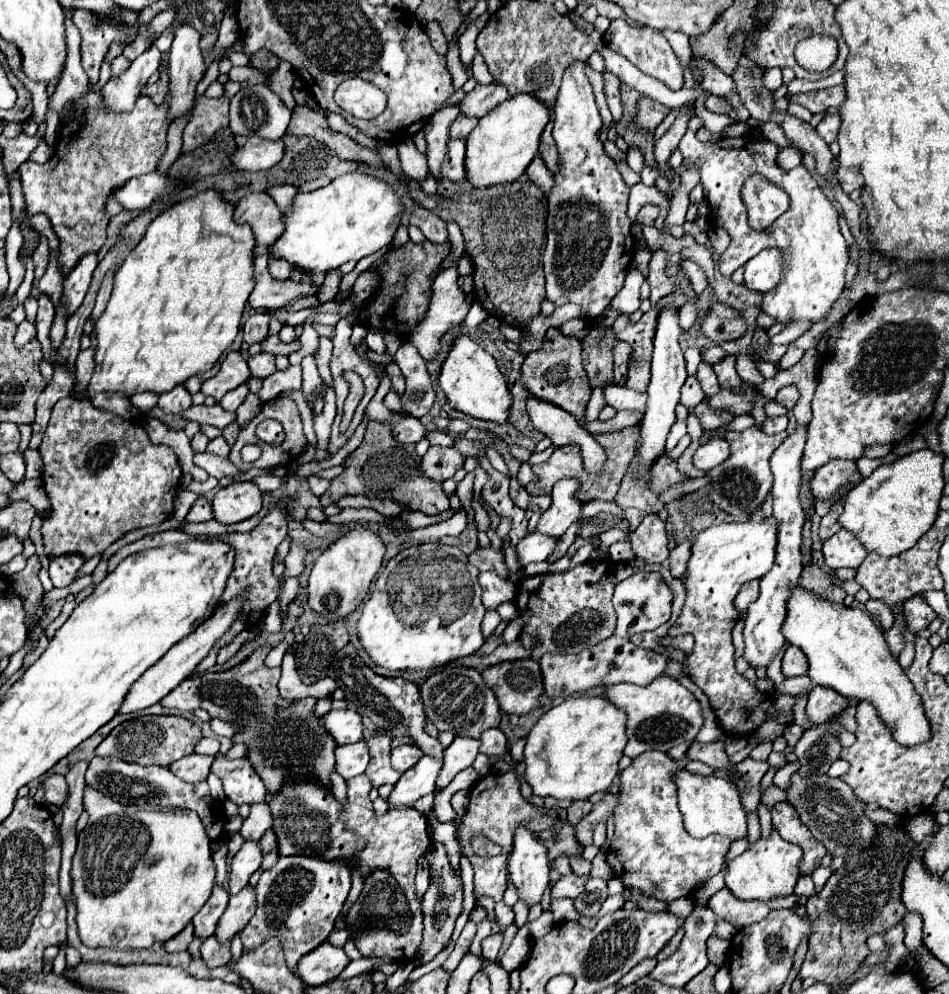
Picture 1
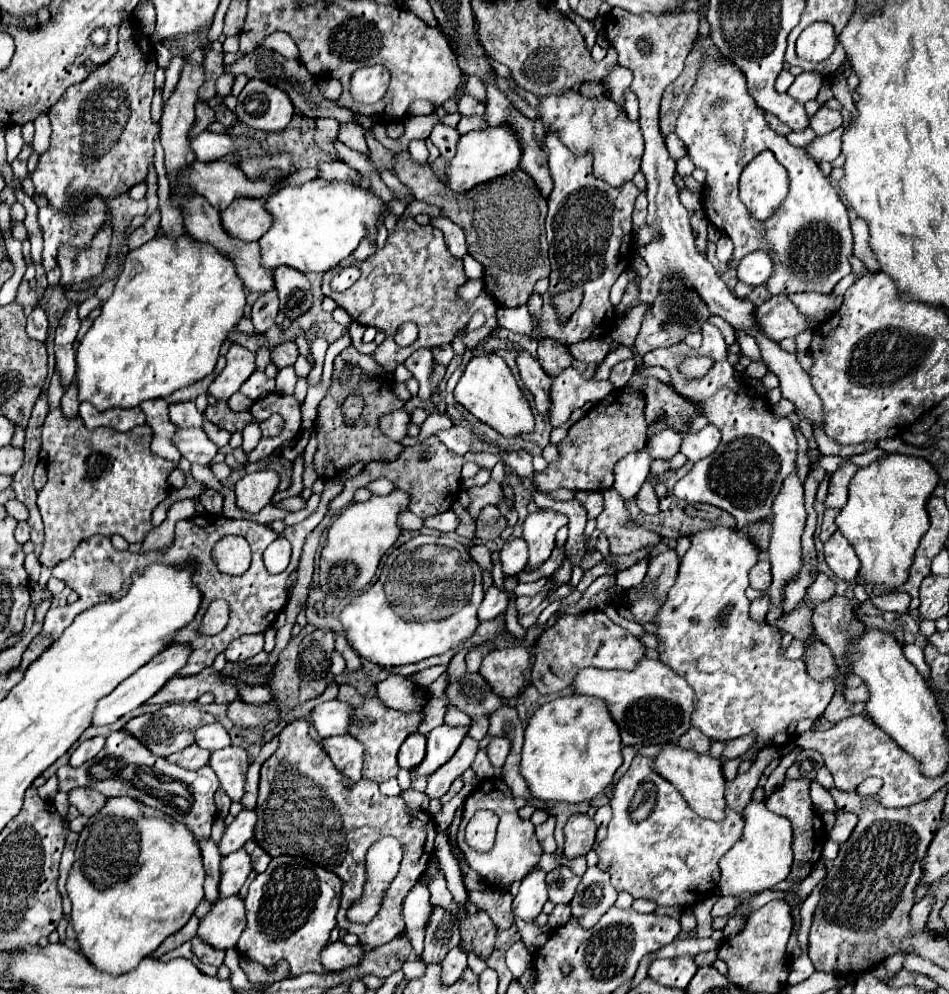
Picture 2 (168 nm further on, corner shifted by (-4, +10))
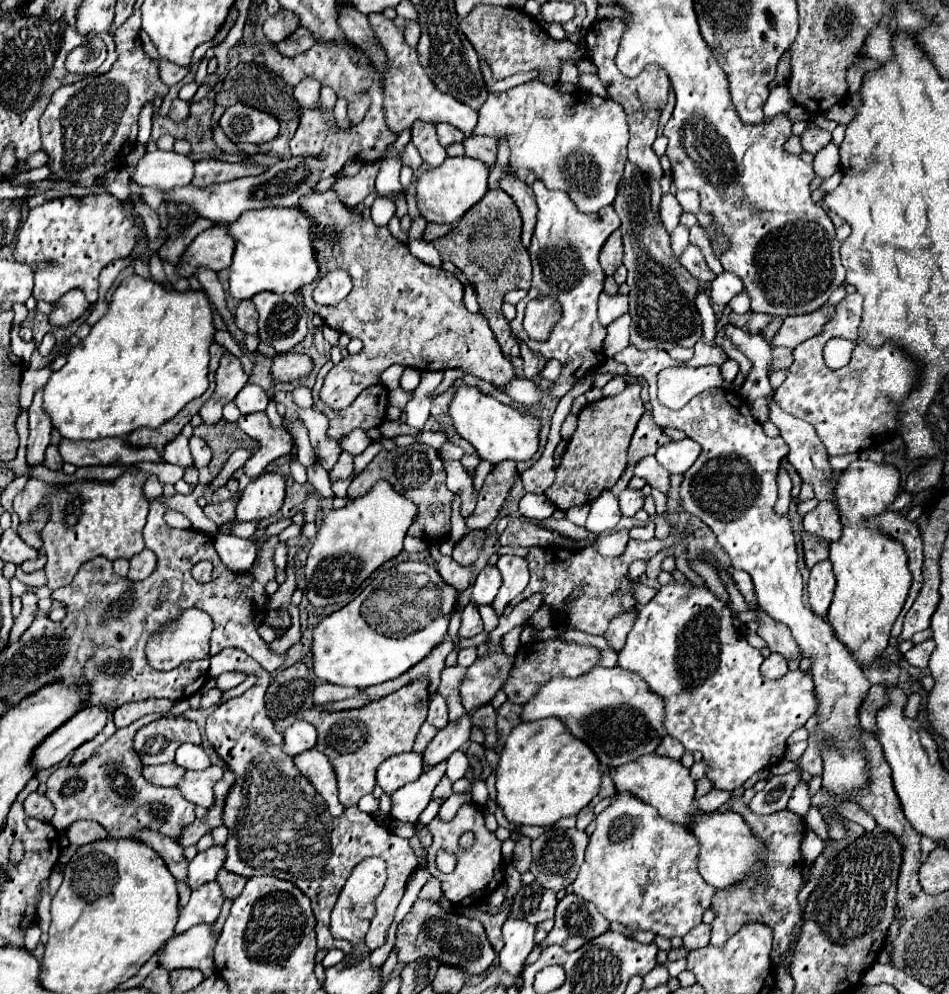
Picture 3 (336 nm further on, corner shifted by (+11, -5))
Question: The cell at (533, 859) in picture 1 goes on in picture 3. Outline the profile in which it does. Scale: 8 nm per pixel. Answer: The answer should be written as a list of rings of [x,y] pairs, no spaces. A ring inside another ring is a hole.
[[[508,917],[502,927],[504,949],[500,951],[498,961],[500,961],[500,967],[504,967],[504,971],[508,971],[514,977],[522,973],[526,957],[536,945],[534,931],[536,927],[532,927],[530,923],[524,923],[524,919],[512,919],[512,917]]]

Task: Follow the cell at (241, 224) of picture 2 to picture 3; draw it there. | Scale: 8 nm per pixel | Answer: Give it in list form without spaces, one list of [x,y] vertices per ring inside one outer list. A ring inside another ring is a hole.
[[[214,225],[202,231],[188,245],[188,249],[180,257],[180,267],[176,269],[176,273],[178,277],[194,277],[198,267],[220,273],[222,269],[230,267],[232,251],[234,243],[232,237],[228,237],[226,225]]]

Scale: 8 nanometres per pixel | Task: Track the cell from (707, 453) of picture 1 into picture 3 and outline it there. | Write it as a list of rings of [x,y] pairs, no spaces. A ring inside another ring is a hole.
[[[692,439],[670,441],[656,451],[658,463],[670,473],[686,473],[700,455],[700,445]]]

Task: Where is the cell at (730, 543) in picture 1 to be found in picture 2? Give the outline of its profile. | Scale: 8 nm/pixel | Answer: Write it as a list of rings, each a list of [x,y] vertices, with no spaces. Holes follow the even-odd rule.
[[[715,526],[715,528],[707,528],[707,530],[701,530],[697,534],[691,536],[691,548],[687,550],[687,554],[681,558],[681,566],[679,566],[679,576],[675,580],[675,586],[669,590],[667,594],[667,602],[661,606],[661,610],[657,612],[655,616],[655,624],[659,626],[657,630],[657,638],[659,638],[659,654],[661,654],[661,662],[667,664],[669,668],[673,668],[679,676],[683,676],[689,686],[695,690],[695,712],[691,716],[691,724],[695,728],[699,728],[705,736],[711,736],[711,738],[717,738],[717,740],[733,740],[733,738],[739,738],[739,736],[745,736],[749,732],[755,732],[757,734],[757,742],[753,744],[753,748],[765,748],[765,746],[783,746],[783,744],[789,744],[793,738],[789,740],[775,740],[779,734],[787,734],[787,736],[793,736],[795,734],[795,726],[801,718],[819,718],[823,716],[827,704],[831,702],[833,694],[835,694],[835,684],[833,680],[825,680],[825,682],[817,682],[813,680],[811,676],[807,676],[807,666],[803,660],[799,662],[789,662],[785,658],[779,658],[779,648],[781,648],[781,636],[775,634],[775,630],[769,626],[769,624],[757,624],[749,618],[749,600],[745,596],[745,590],[749,588],[749,578],[747,578],[747,572],[761,560],[761,550],[759,546],[743,532],[735,530],[735,528],[729,528],[729,526]]]

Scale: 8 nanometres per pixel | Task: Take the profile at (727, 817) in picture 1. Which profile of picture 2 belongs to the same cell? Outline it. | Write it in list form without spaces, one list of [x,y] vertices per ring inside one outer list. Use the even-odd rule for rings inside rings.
[[[665,746],[657,756],[655,756],[655,764],[653,768],[671,784],[675,784],[675,788],[681,792],[681,796],[685,798],[685,802],[689,804],[689,808],[699,814],[701,818],[707,820],[723,820],[725,818],[725,810],[727,810],[727,802],[725,802],[725,776],[723,776],[723,768],[721,768],[721,760],[711,758],[711,756],[703,756],[697,752],[687,752],[679,746]]]

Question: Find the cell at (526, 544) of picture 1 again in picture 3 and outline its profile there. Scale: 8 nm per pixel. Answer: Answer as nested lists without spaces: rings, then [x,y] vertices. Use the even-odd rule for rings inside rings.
[[[484,567],[482,573],[476,577],[472,583],[472,593],[470,601],[474,605],[490,605],[492,599],[496,597],[496,591],[500,589],[500,573],[496,567]]]

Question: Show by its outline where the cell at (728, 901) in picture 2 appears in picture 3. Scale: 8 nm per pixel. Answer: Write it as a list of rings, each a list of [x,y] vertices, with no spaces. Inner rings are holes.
[[[700,923],[698,927],[694,927],[688,935],[684,935],[684,947],[686,949],[702,949],[710,943],[710,925]]]

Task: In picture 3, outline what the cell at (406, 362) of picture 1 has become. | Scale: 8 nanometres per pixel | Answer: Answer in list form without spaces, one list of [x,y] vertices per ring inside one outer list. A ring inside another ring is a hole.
[[[392,365],[392,367],[388,367],[386,371],[382,371],[382,375],[380,375],[380,383],[384,385],[384,387],[388,387],[388,389],[396,389],[400,383],[400,375],[402,375],[402,371],[404,371],[404,367],[400,367],[400,365]]]

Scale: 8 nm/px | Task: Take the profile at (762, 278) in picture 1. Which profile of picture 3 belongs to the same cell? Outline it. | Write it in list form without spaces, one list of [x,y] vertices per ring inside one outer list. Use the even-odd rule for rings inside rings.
[[[724,271],[724,273],[720,273],[720,275],[712,281],[710,299],[712,299],[712,303],[726,305],[732,297],[736,297],[736,295],[742,293],[742,291],[744,291],[744,285],[740,283],[740,279],[736,279],[736,275]]]

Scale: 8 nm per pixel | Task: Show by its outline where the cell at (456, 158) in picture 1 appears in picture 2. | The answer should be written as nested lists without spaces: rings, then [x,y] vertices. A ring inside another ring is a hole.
[[[437,122],[435,128],[433,128],[431,134],[429,134],[429,140],[439,148],[441,156],[443,156],[447,162],[451,162],[453,156],[455,156],[455,146],[457,146],[457,142],[459,142],[459,136],[461,136],[461,134],[459,134],[455,128]]]

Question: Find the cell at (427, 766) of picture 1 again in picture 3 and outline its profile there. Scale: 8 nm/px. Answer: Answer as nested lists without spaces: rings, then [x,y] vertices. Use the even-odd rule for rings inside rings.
[[[464,713],[458,721],[450,721],[442,731],[438,731],[434,741],[424,751],[426,765],[432,767],[448,759],[454,751],[462,749],[464,743],[470,739],[470,729],[472,729],[472,719],[468,713]]]

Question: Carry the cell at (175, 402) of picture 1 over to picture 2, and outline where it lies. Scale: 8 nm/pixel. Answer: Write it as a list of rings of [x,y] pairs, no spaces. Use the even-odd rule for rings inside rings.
[[[173,402],[169,404],[169,418],[173,424],[181,428],[201,428],[203,426],[203,416],[199,414],[195,402]]]

